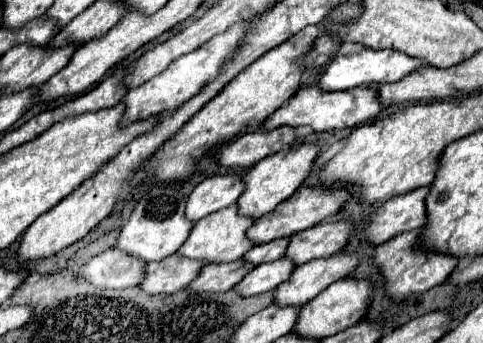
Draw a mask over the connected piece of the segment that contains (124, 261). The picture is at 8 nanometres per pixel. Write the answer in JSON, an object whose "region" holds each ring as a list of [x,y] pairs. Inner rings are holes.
{"region":[[[108,248],[94,256],[84,268],[82,278],[94,286],[106,288],[134,288],[146,276],[146,262],[138,256],[124,254],[118,248]]]}

